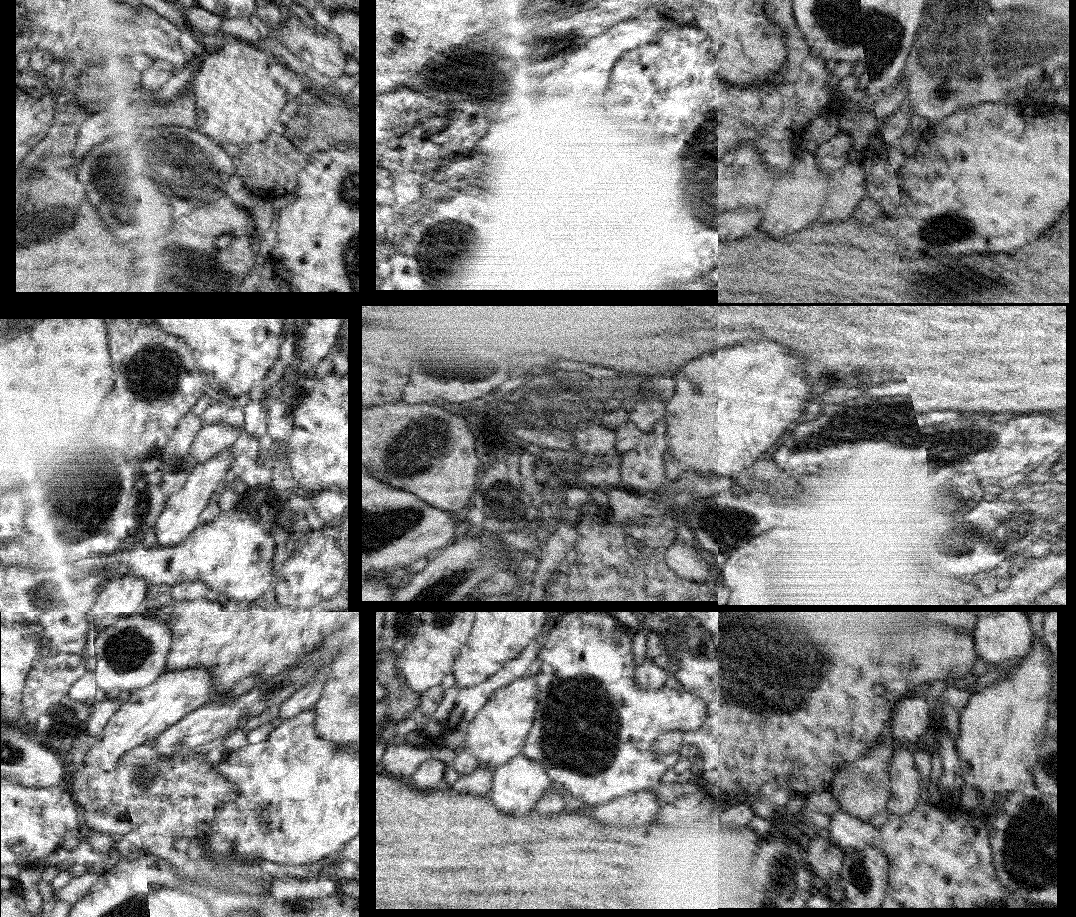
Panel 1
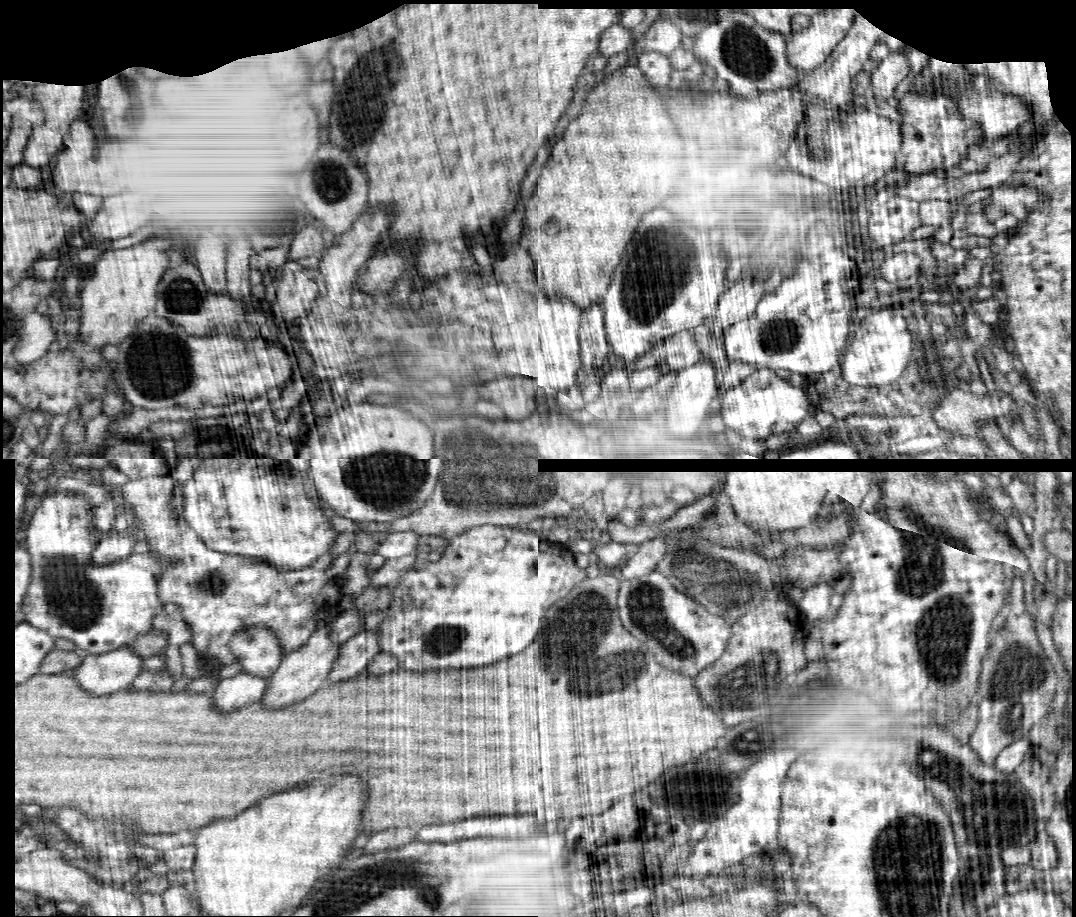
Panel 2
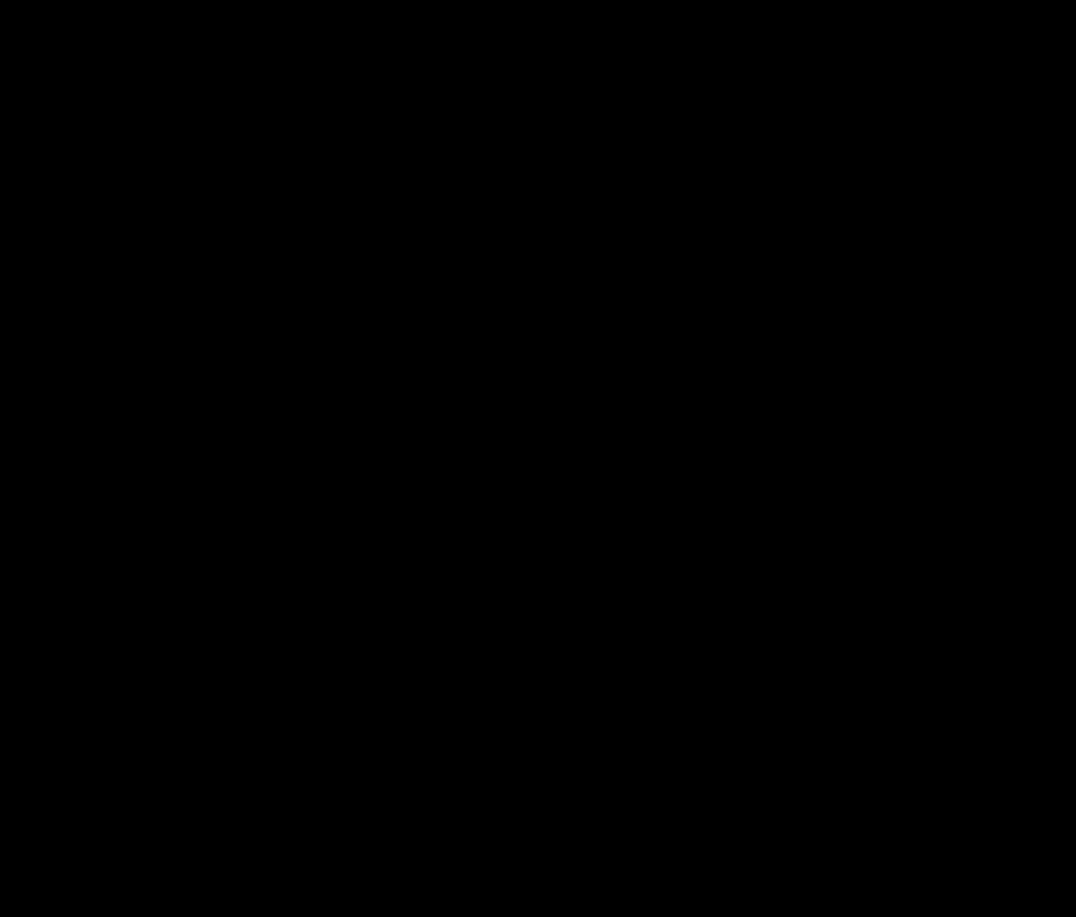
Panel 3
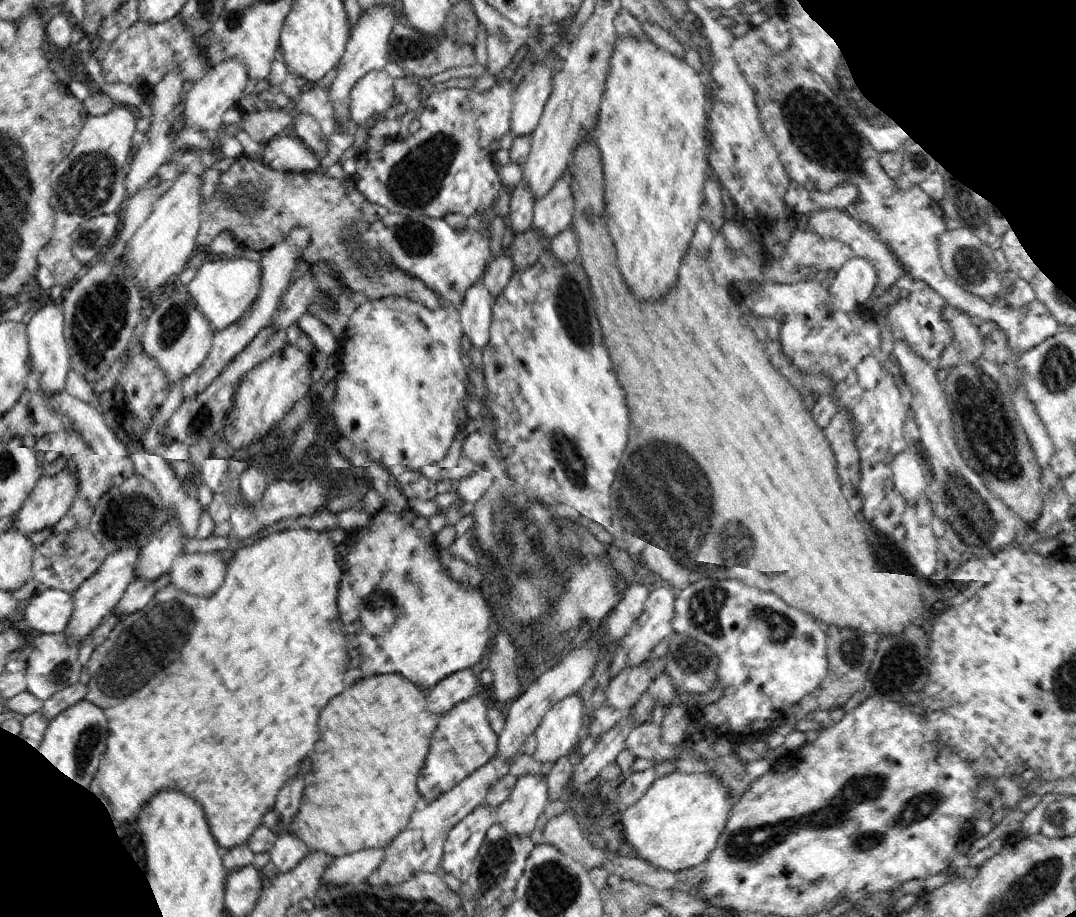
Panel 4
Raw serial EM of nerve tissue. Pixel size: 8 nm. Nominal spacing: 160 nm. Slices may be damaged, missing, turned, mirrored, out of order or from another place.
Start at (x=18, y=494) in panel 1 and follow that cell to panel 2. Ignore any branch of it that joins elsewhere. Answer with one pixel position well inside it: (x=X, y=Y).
(x=592, y=339)

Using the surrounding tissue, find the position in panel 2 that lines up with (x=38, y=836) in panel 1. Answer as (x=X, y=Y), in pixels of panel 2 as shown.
(x=263, y=390)

